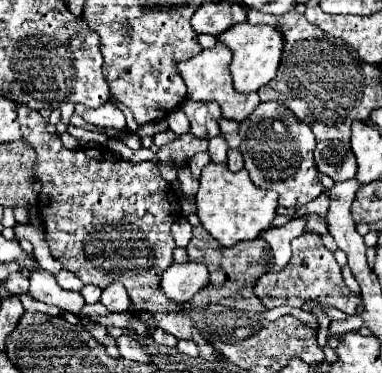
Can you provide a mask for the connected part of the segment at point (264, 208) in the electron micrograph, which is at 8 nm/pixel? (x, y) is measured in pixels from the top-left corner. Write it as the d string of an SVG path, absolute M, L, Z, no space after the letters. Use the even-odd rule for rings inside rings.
M207 164L199 178L197 216L201 226L221 244L233 246L241 240L255 240L259 232L267 230L277 216L277 194L271 190L257 188L245 170L229 172L225 164Z

